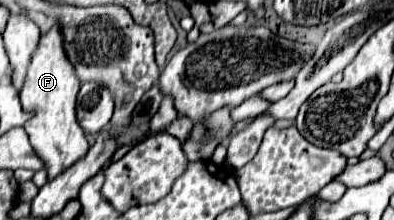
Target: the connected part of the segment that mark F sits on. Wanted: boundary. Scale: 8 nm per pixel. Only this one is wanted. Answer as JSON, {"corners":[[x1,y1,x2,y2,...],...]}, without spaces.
{"corners":[[53,27,49,33,41,37,41,43,31,59,31,67,27,71,27,79,21,91,23,111,33,113,33,117,23,127,31,139,35,153,45,165,49,181,61,175,77,161,81,161,89,151,85,133,75,119,75,99,77,99,79,85,81,83,79,79,75,79,73,67,63,51,61,31,59,27]]}

